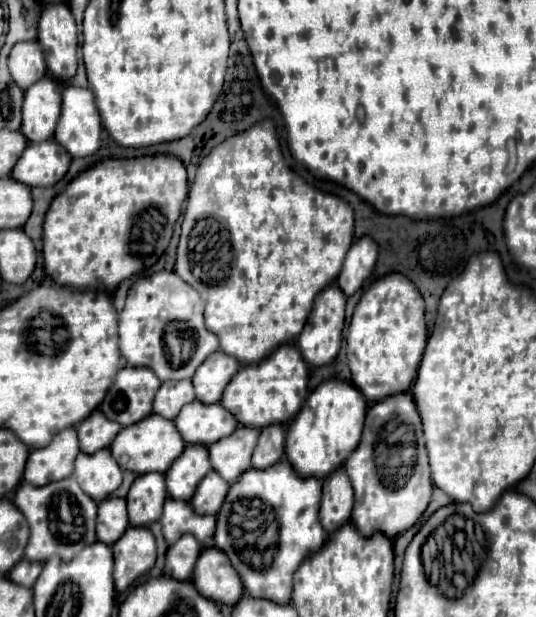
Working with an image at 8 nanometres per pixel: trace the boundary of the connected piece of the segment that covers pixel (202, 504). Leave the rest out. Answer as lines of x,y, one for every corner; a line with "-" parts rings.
212,470
208,472
208,478
204,478
204,482
200,482
200,486
196,488
190,504
200,514
216,514
226,498
228,488
230,484
224,482
220,474
216,474
216,470

